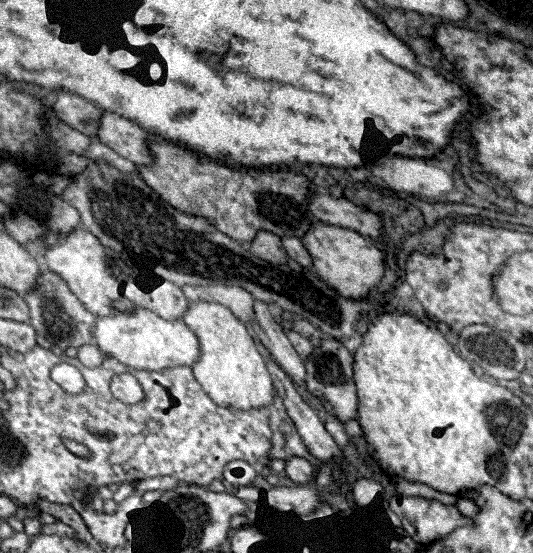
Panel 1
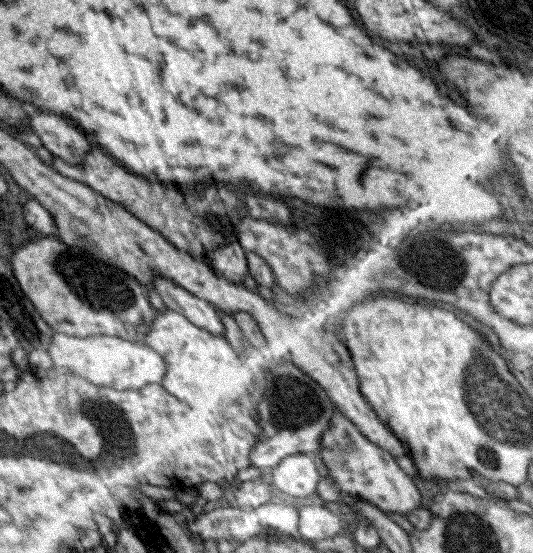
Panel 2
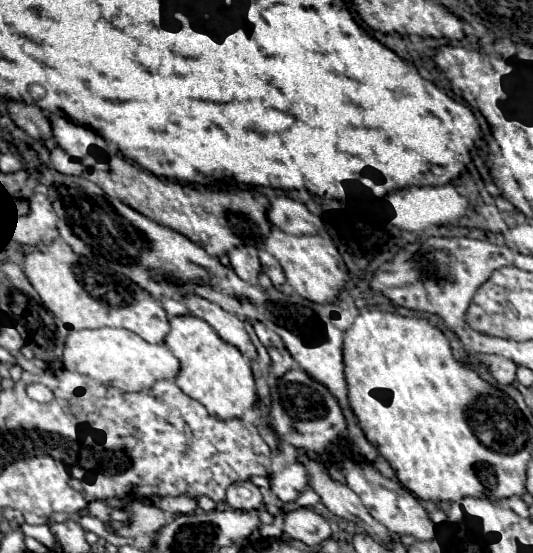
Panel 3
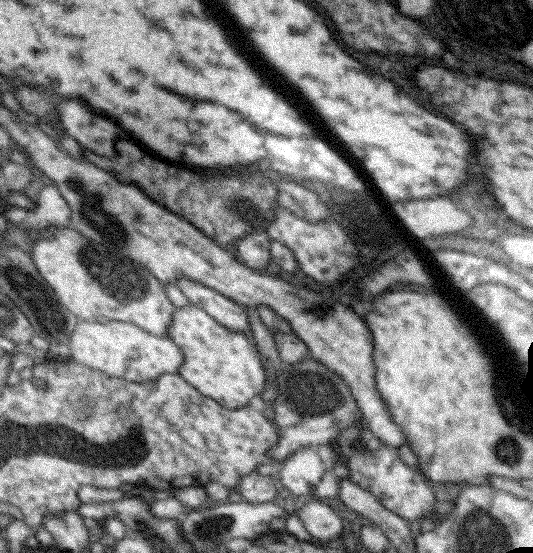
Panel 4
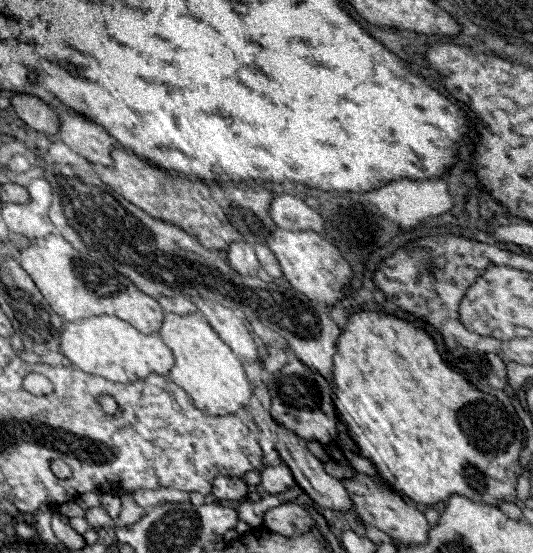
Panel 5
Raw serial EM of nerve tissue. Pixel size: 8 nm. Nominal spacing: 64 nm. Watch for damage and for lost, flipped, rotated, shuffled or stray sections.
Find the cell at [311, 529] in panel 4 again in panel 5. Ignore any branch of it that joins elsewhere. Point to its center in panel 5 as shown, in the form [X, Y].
[289, 520]

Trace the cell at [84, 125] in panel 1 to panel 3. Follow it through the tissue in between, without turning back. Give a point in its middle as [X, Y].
[32, 119]

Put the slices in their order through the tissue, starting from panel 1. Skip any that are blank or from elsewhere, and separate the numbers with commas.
1, 5, 3, 4, 2

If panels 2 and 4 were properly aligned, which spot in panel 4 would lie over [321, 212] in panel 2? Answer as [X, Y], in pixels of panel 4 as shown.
[342, 196]

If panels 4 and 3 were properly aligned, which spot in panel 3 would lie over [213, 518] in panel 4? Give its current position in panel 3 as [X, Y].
[200, 527]

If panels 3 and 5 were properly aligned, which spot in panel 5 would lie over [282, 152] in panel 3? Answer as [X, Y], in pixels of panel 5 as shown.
[278, 145]

